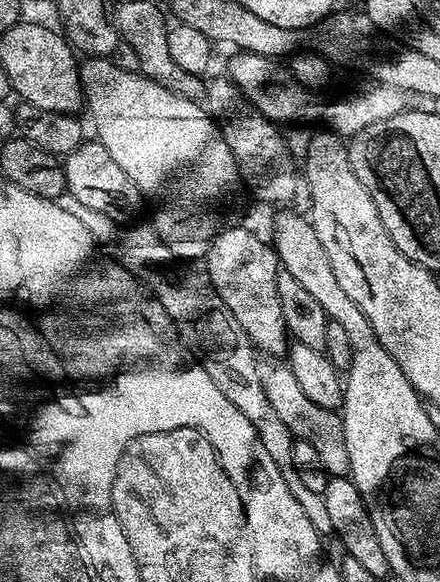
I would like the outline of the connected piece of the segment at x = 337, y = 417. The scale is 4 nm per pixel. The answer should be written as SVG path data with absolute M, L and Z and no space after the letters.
M264 359L257 364L258 379L262 383L262 391L266 391L266 399L274 407L274 412L290 427L293 438L310 443L314 451L318 451L318 463L328 472L329 477L347 477L350 467L350 455L346 451L344 423L341 414L334 409L318 407L318 403L302 392L302 387L294 380L294 371L280 359Z

